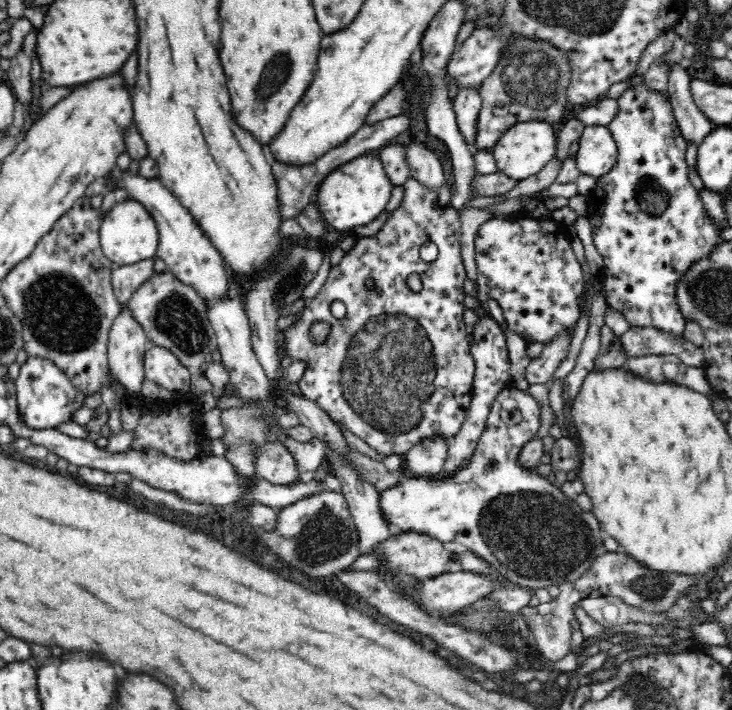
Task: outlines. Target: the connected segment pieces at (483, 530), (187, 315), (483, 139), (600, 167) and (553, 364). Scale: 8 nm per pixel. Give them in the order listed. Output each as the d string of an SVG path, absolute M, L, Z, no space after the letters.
M512 385L501 390L467 468L447 478L409 476L397 486L378 490L378 505L389 526L402 533L426 534L443 543L458 542L487 560L507 582L523 588L563 587L566 582L575 582L590 568L594 558L604 552L602 541L606 533L591 511L582 511L553 481L540 476L536 470L523 470L518 465L522 446L534 439L540 428L543 409L545 407L540 406L530 393Z
M166 271L155 274L141 284L127 305L143 326L151 344L172 352L181 366L190 372L190 393L198 397L207 392L213 393L214 386L199 372L200 366L209 363L211 354L217 350L217 335L208 318L205 298L193 286L184 284Z
M514 32L506 40L502 53L498 56L497 65L492 72L481 82L479 92L482 108L478 115L478 150L493 148L498 140L515 124L526 121L546 121L553 125L565 120L566 104L568 104L567 90L573 80L573 70L565 50L556 48L547 40L528 38Z
M594 125L582 131L580 146L575 156L576 166L583 175L598 178L616 162L618 149L609 127Z
M571 334L556 337L552 344L545 346L538 359L531 361L526 368L526 381L528 385L548 385L552 382L556 368L566 359L570 348Z

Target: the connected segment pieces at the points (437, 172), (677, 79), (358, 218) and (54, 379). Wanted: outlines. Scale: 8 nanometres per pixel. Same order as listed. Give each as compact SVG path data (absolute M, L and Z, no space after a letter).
M422 144L407 145L407 162L410 165L412 176L420 181L424 187L439 192L444 186L444 173L442 164L436 154Z
M661 54L656 60L655 64L665 65L668 69L668 99L670 101L674 116L676 117L677 123L679 124L681 134L686 141L694 143L694 145L699 146L705 139L706 136L710 135L710 132L714 129L714 123L700 110L699 106L696 106L694 102L692 93L691 93L691 78L690 75L686 72L686 63L678 62L667 62L665 60L665 55Z
M362 155L345 162L330 173L317 188L315 200L326 222L338 232L352 232L357 226L366 226L386 211L392 189L395 187L386 174L382 161L371 155Z
M28 357L22 364L20 376L15 381L15 397L20 423L32 430L56 429L58 424L70 421L74 411L83 408L85 398L50 360L40 357Z

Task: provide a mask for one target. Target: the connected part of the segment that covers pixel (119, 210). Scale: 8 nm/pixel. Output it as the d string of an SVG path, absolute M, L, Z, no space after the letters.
M128 198L116 203L100 222L98 230L102 252L115 266L129 265L157 256L158 231L154 219L140 202Z

